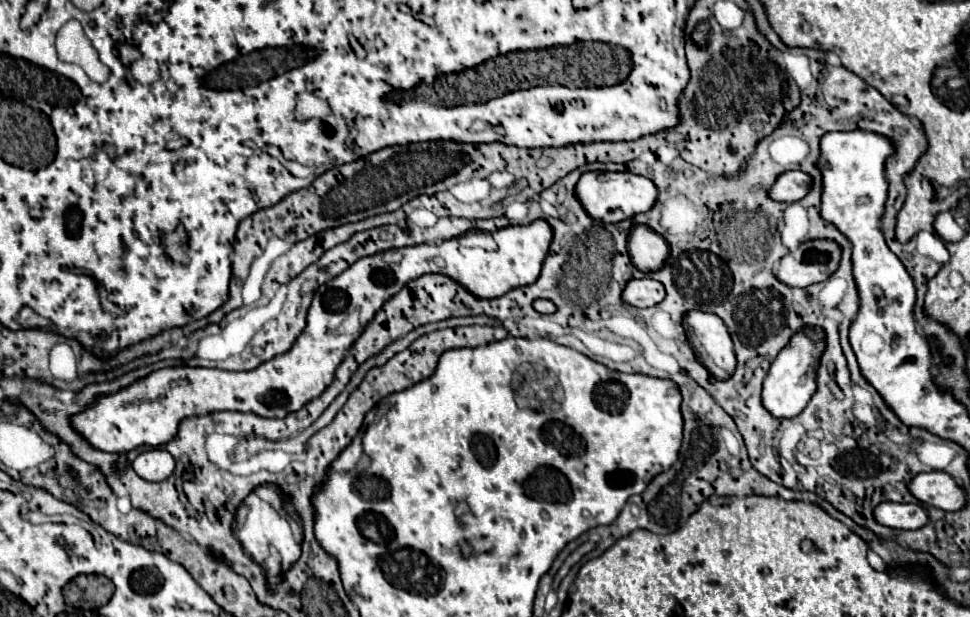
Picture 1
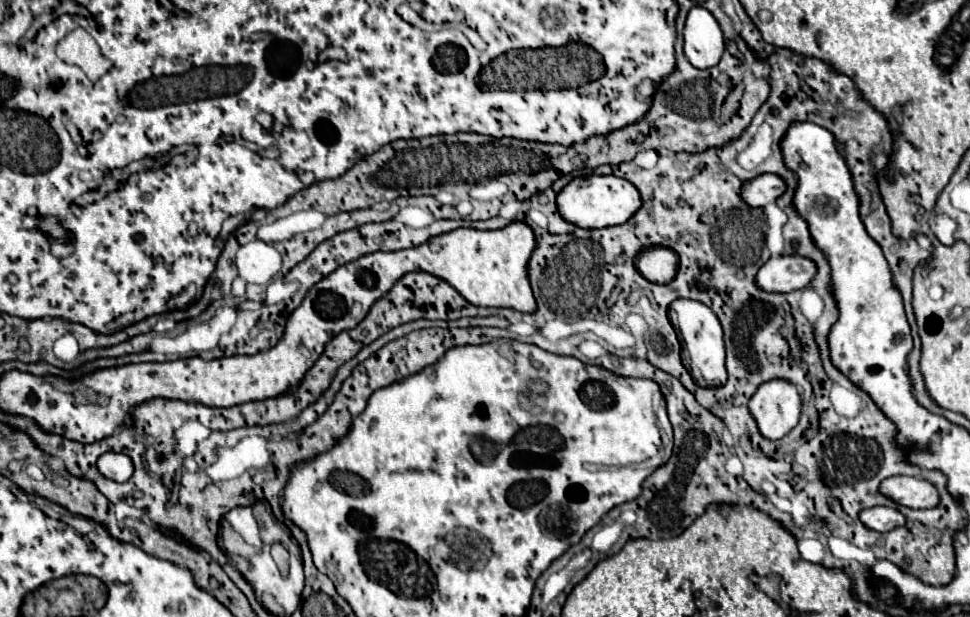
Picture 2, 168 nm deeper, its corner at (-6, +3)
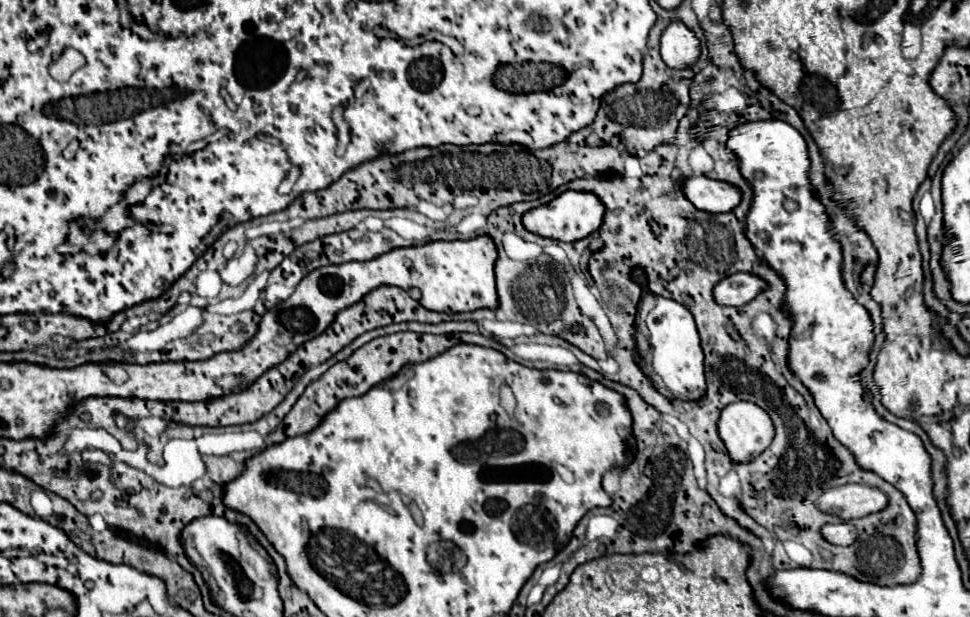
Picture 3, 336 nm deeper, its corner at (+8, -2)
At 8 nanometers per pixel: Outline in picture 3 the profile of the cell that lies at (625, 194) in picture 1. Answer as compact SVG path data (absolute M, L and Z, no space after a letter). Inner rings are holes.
M567 190L561 196L557 196L555 200L551 200L549 204L525 212L521 222L529 232L533 232L537 236L559 240L559 242L577 242L601 226L603 214L605 214L605 206L599 202L599 198L595 194Z

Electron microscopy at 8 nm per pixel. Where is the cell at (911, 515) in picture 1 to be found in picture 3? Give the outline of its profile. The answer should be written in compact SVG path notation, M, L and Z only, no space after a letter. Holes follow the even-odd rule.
M827 524L821 528L821 536L823 540L827 540L829 544L835 544L835 546L849 546L855 538L857 538L857 530L849 524Z

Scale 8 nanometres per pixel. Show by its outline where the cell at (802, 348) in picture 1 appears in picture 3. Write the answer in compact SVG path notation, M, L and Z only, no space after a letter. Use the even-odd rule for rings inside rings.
M733 402L721 410L717 432L733 464L751 462L773 440L773 422L753 402Z

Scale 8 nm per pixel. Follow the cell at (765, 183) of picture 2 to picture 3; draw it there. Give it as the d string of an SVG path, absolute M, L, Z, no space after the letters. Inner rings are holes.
M691 176L683 180L685 196L695 208L701 208L709 214L721 214L735 208L741 200L741 194L735 186L719 180L711 180L707 176Z

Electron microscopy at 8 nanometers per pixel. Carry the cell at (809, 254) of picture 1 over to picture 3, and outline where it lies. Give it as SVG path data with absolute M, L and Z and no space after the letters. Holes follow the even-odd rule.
M739 272L733 276L725 276L725 280L715 284L713 300L717 300L717 304L721 306L743 306L753 300L763 288L767 288L767 284L761 278Z

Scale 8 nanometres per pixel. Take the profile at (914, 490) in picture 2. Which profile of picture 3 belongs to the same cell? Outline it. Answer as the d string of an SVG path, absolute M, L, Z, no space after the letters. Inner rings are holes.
M847 484L825 490L817 498L817 506L825 514L837 516L841 520L853 520L883 510L887 506L887 496L871 486Z

